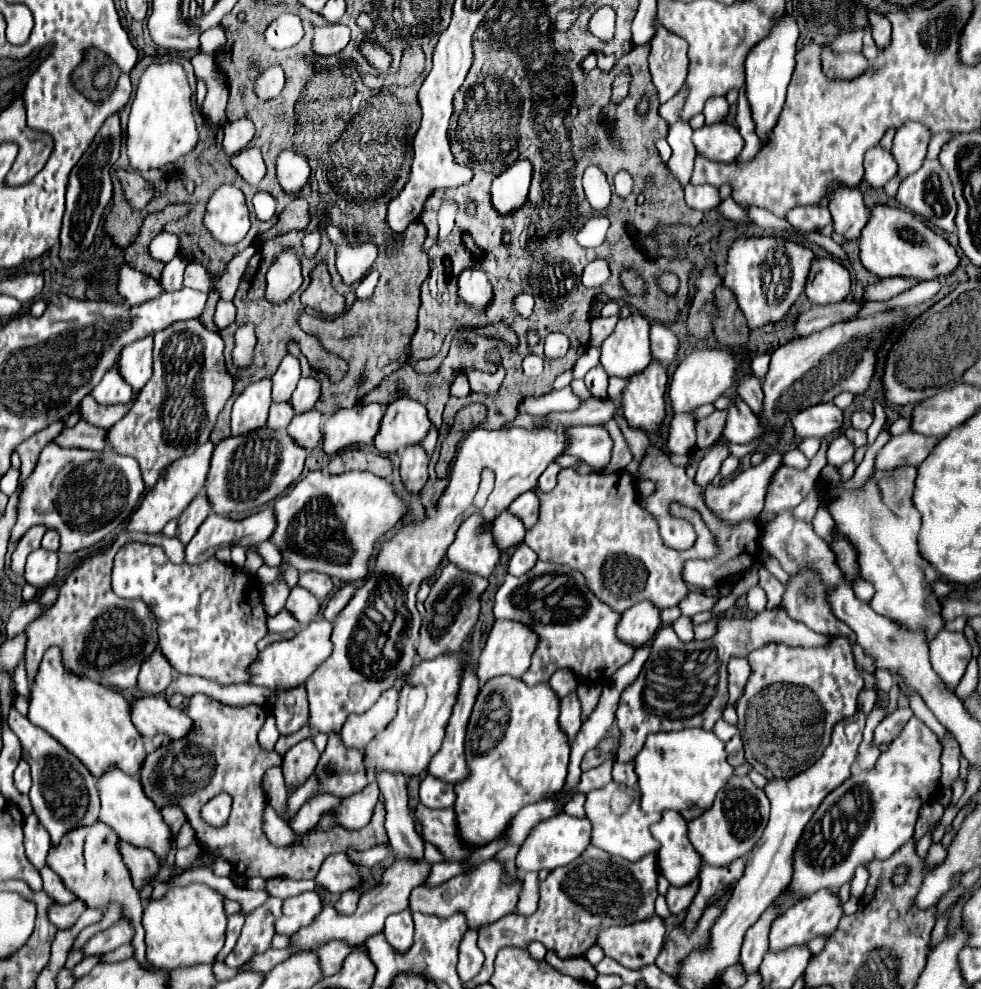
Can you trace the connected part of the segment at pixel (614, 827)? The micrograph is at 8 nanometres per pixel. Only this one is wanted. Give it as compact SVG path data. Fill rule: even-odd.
M609 782L605 788L599 788L599 790L593 790L587 794L587 800L585 800L585 816L591 820L593 824L593 836L591 836L591 844L613 854L613 856L621 856L629 862L635 862L639 858L643 858L645 854L649 852L655 852L657 850L657 840L651 836L649 828L651 824L655 824L657 820L661 820L661 814L643 814L641 808L639 808L639 802L637 802L637 812L633 814L631 810L627 810L625 814L617 816L611 812L611 796L613 792L619 788L619 784L615 782ZM637 816L637 824L633 824L633 818Z

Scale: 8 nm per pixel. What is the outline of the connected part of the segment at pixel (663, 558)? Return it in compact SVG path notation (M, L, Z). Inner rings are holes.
M565 468L561 470L559 482L553 492L543 494L537 490L537 494L541 500L541 514L539 514L539 522L527 530L525 544L529 544L537 552L539 560L565 564L569 568L579 570L587 578L587 584L595 592L595 596L599 596L615 612L625 612L627 608L643 600L651 600L661 610L679 606L679 602L687 598L687 584L681 576L681 566L685 564L685 560L689 558L711 560L721 550L717 548L717 538L713 536L713 532L705 528L701 514L693 512L691 508L681 508L681 504L669 506L669 512L671 516L687 518L697 532L697 540L689 550L675 550L665 546L659 534L659 524L657 520L653 520L653 516L649 516L649 512L645 512L645 508L641 508L635 478L627 470L611 472L611 474L603 474L603 472L579 474L573 468Z

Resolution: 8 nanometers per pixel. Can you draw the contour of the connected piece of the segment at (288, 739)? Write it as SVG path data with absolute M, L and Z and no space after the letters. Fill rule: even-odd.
M307 726L301 728L299 732L291 734L291 736L279 736L279 740L277 740L277 744L275 744L275 752L285 754L291 746L295 746L297 742L301 742L301 740L305 740L305 738L311 738L311 730L309 730Z

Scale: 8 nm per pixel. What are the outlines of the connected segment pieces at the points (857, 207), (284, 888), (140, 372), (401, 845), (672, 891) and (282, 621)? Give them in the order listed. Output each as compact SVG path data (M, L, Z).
M845 184L835 186L829 194L827 208L833 216L835 232L843 234L849 240L857 240L861 234L861 228L869 220L869 210L863 204L861 190L849 188Z
M271 878L267 880L267 892L277 898L289 898L299 896L301 892L317 890L315 880L289 880L289 878Z
M153 334L135 340L133 344L127 344L123 348L119 372L135 390L141 390L145 382L151 378L151 350L153 350Z
M381 772L377 776L381 794L385 796L385 830L395 858L421 858L423 840L413 828L413 818L407 806L407 780L397 772Z
M693 880L693 882L689 882L689 884L685 884L685 886L681 886L681 888L677 888L677 886L671 886L669 888L669 892L667 892L667 906L669 906L669 912L671 914L681 914L681 912L685 912L687 908L689 908L689 904L693 902L693 898L695 898L695 894L697 894L697 888L699 886L699 880Z
M281 610L277 616L271 616L269 618L269 632L273 630L273 626L277 626L279 630L281 628L289 628L289 630L295 630L299 626L299 622L295 620L293 614L289 614L287 610Z

